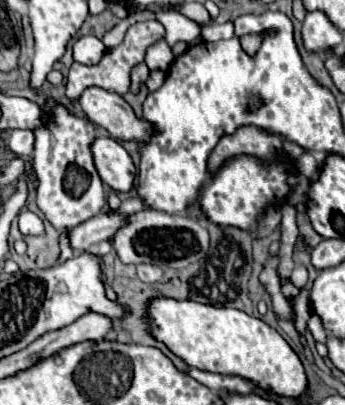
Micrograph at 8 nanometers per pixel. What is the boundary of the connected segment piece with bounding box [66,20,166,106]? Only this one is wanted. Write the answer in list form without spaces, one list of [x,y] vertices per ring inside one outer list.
[[[146,20],[146,22],[136,22],[134,26],[128,28],[126,32],[126,38],[120,46],[112,48],[112,50],[106,50],[106,54],[102,56],[102,60],[94,66],[86,66],[86,64],[80,64],[80,62],[74,62],[70,66],[70,72],[68,72],[68,82],[66,82],[66,98],[76,106],[78,98],[82,96],[82,92],[90,86],[98,86],[98,88],[104,88],[108,92],[116,92],[116,94],[126,94],[128,88],[130,88],[130,70],[144,62],[144,56],[146,56],[146,48],[156,44],[158,40],[164,38],[164,26],[158,22],[158,20]]]

